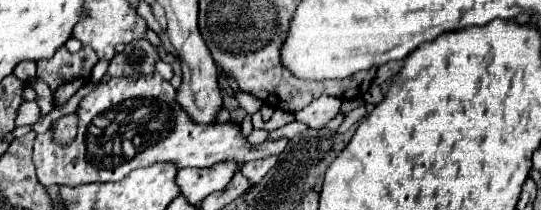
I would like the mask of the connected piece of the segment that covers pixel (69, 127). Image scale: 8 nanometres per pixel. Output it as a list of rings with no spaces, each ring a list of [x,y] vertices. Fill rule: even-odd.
[[[76,112],[63,116],[54,123],[54,141],[63,145],[73,142],[77,134],[78,117]]]

